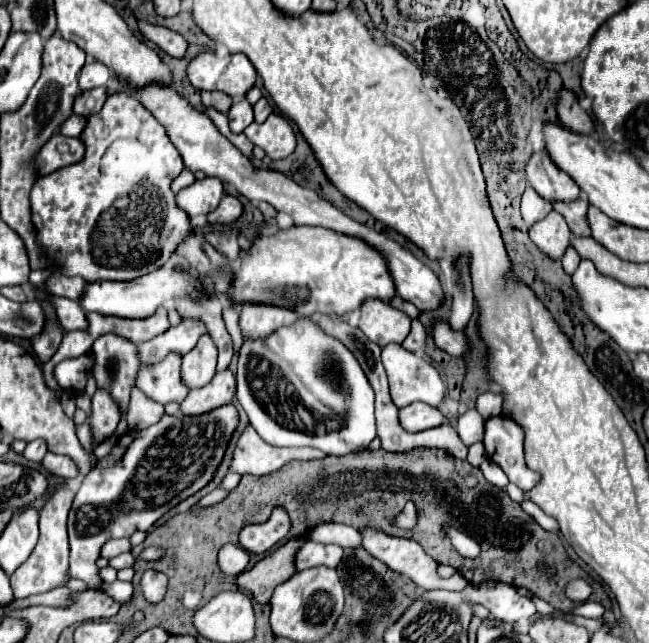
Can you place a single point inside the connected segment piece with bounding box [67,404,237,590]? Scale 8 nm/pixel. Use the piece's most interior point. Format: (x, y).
(160, 466)

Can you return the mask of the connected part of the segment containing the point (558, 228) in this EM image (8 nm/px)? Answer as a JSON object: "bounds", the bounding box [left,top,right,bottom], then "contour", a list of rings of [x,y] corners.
{"bounds":[529,210,571,260],"contour":[[[553,210],[547,218],[543,218],[541,222],[535,222],[529,228],[529,236],[547,258],[561,260],[565,250],[569,248],[571,232],[565,224],[565,218]]]}

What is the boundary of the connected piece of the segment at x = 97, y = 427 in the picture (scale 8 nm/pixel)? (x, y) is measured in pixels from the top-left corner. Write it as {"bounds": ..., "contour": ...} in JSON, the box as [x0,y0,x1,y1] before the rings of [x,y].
{"bounds":[89,390,119,442],"contour":[[[97,390],[93,396],[93,406],[89,414],[89,426],[91,426],[91,436],[95,442],[103,442],[109,436],[113,436],[115,428],[119,422],[119,408],[111,400],[109,392]]]}

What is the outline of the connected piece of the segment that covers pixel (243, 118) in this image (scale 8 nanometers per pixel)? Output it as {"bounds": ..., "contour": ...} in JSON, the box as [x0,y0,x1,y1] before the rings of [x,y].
{"bounds":[227,98,253,134],"contour":[[[243,98],[243,100],[237,100],[231,110],[227,112],[229,116],[229,126],[231,130],[237,134],[237,132],[243,132],[251,122],[253,122],[253,106]]]}

